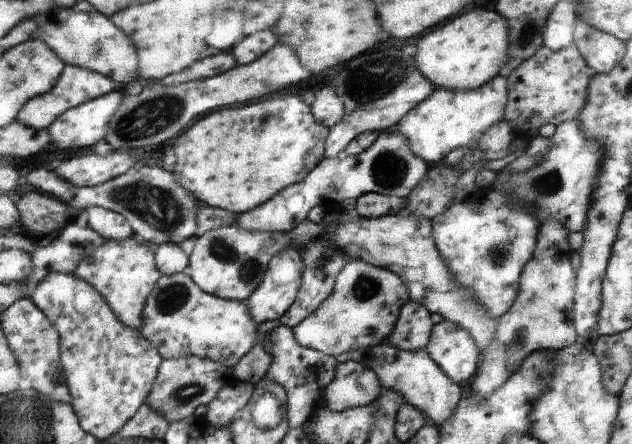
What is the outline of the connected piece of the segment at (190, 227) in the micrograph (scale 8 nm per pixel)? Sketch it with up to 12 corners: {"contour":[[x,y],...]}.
{"contour":[[133,167],[94,187],[50,168],[24,180],[78,212],[121,214],[144,242],[198,235],[202,203],[173,171]]}

